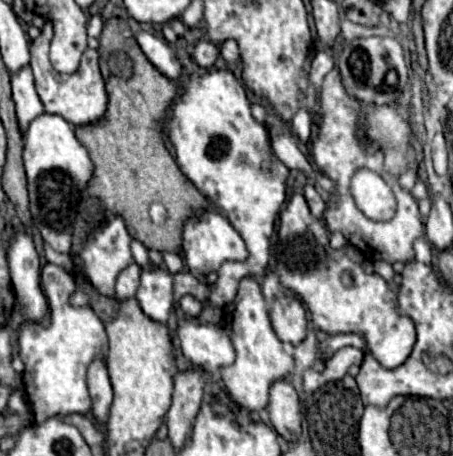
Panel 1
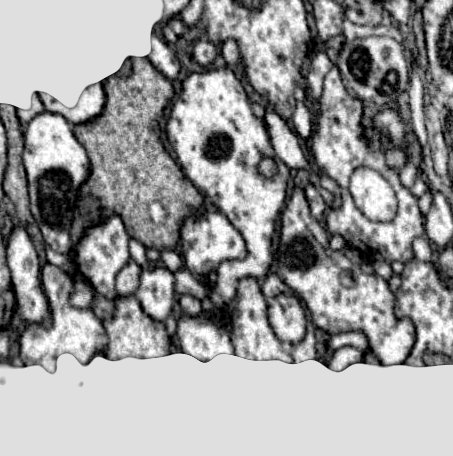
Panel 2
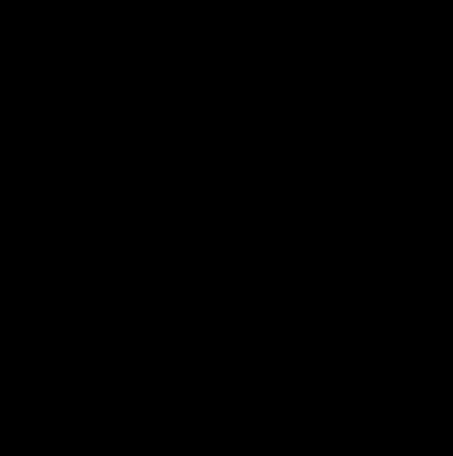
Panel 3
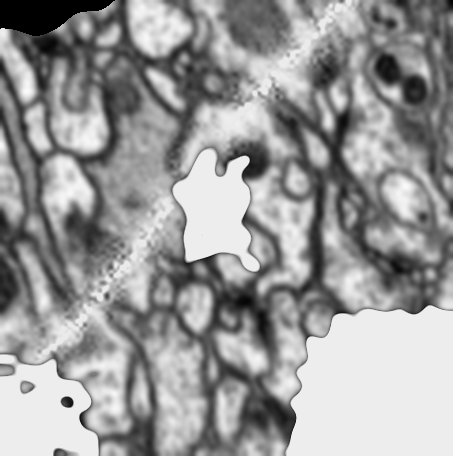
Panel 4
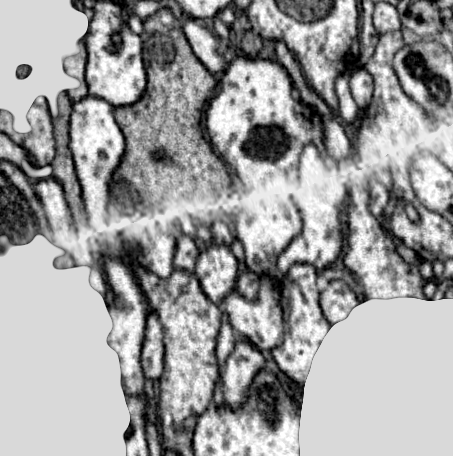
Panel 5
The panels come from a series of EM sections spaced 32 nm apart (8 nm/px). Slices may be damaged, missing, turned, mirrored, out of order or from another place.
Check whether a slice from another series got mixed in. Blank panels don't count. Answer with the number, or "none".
none

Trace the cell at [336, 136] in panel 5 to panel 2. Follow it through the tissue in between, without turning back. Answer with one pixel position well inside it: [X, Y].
[286, 142]

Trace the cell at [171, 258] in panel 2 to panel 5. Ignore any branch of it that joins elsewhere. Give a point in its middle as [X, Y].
[220, 233]

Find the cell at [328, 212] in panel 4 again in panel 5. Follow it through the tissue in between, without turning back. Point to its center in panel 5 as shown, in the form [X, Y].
[394, 291]

